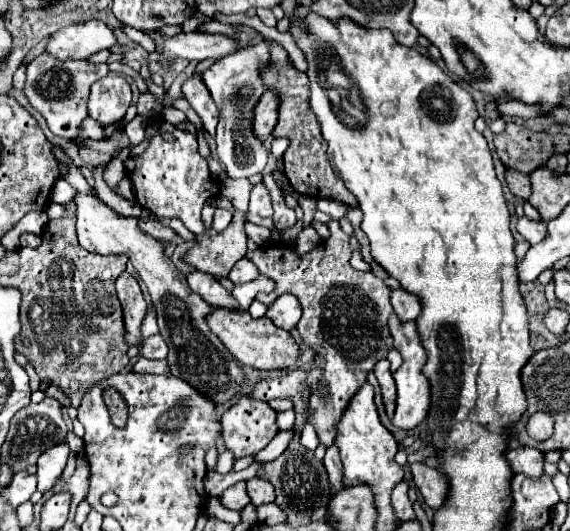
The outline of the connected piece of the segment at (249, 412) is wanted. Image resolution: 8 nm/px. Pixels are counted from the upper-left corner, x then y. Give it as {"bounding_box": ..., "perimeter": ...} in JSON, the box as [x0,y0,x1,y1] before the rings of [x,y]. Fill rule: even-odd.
{"bounding_box":[222,396,278,458],"perimeter":[[[240,396],[234,406],[230,406],[222,414],[222,438],[226,442],[226,448],[234,452],[236,458],[246,456],[246,454],[258,454],[276,434],[278,434],[278,422],[276,422],[278,412],[262,400],[254,400],[250,396]]]}

